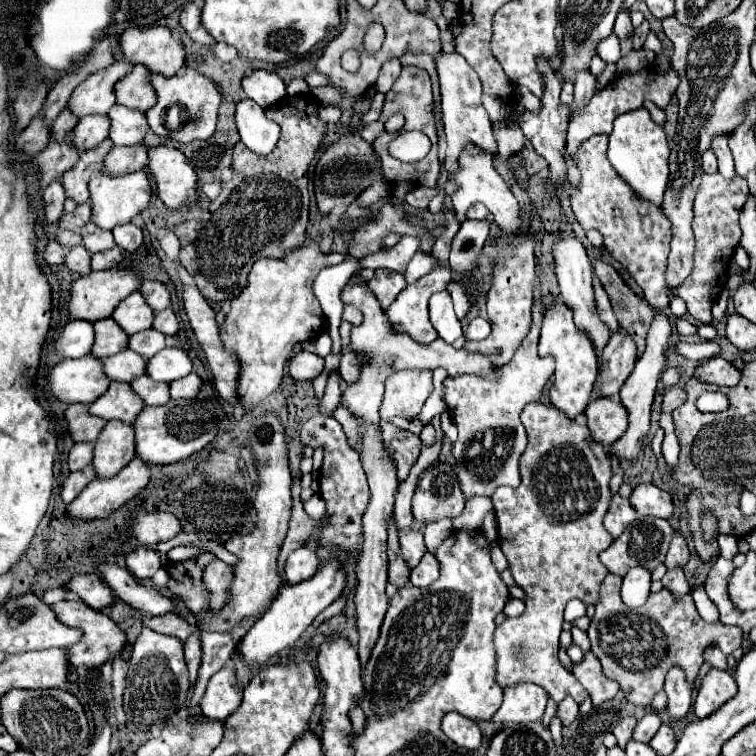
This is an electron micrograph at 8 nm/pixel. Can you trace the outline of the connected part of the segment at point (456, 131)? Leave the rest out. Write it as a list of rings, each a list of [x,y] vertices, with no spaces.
[[[439,52],[435,62],[437,62],[437,72],[439,72],[439,82],[441,82],[443,125],[447,139],[445,166],[449,172],[455,172],[457,170],[457,158],[459,158],[465,144],[473,142],[475,146],[479,146],[491,154],[495,152],[497,144],[493,138],[489,116],[481,104],[481,82],[479,82],[479,76],[475,74],[475,70],[457,52],[451,52],[451,54]]]

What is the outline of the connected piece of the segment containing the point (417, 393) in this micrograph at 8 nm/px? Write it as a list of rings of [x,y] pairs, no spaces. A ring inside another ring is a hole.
[[[401,370],[385,380],[385,396],[381,404],[381,420],[391,416],[415,418],[429,394],[433,392],[431,370]]]

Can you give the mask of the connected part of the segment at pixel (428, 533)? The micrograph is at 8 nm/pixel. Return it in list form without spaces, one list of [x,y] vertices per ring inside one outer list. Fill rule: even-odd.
[[[447,518],[437,520],[437,522],[431,522],[431,524],[425,524],[423,534],[425,534],[427,550],[429,552],[435,552],[435,546],[439,546],[449,536],[449,532],[453,532],[453,524]]]

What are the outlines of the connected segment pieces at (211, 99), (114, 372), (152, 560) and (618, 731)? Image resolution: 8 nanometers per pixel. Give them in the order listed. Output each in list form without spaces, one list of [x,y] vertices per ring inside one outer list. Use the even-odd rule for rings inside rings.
[[[183,68],[179,74],[167,78],[153,74],[151,84],[157,90],[157,104],[147,110],[149,128],[163,138],[173,138],[177,142],[193,142],[193,140],[207,140],[215,132],[215,124],[219,120],[219,104],[223,94],[219,92],[219,84],[207,78],[193,68]]]
[[[123,350],[115,356],[109,356],[103,362],[105,362],[105,374],[117,382],[131,382],[143,376],[147,370],[147,360],[143,360],[143,356],[131,350]]]
[[[141,546],[127,556],[127,566],[137,578],[145,580],[151,578],[161,568],[161,556],[157,554],[157,550]]]
[[[629,716],[629,718],[621,720],[621,722],[619,722],[619,724],[613,728],[613,734],[615,734],[617,744],[619,744],[621,748],[625,748],[625,744],[631,740],[631,732],[633,732],[635,724],[637,724],[635,716]]]

